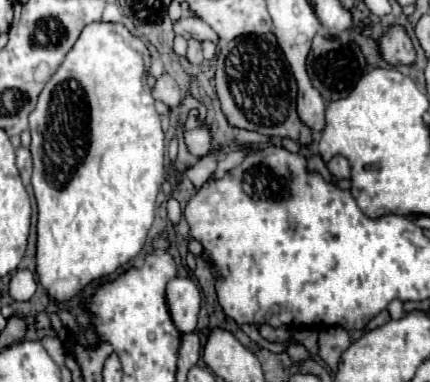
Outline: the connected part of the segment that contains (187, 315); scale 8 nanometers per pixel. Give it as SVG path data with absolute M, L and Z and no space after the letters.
M189 277L171 279L165 287L165 303L179 333L193 333L199 313L199 289Z

